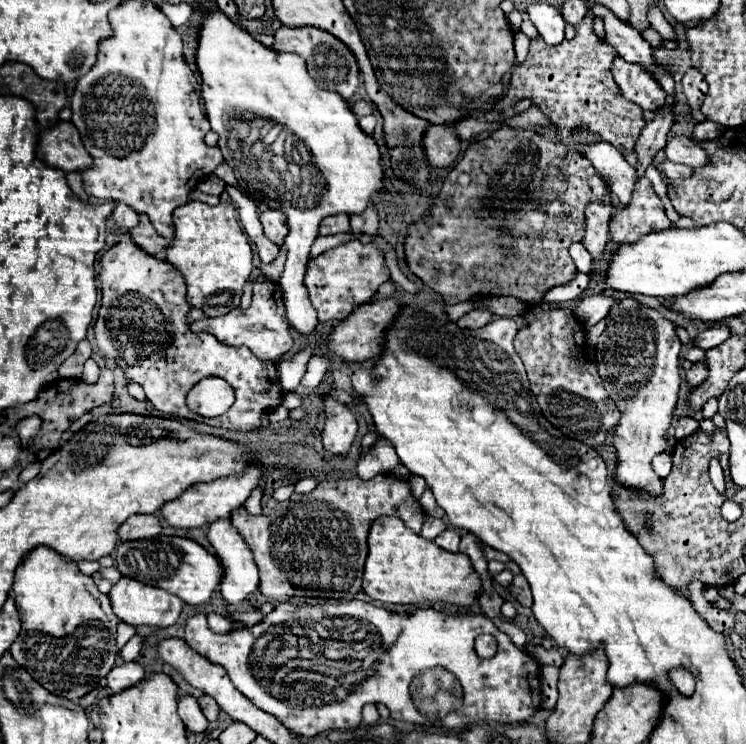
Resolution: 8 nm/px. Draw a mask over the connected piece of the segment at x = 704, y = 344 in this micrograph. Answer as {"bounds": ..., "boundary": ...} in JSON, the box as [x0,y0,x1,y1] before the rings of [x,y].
{"bounds":[694,326,728,350],"boundary":[[[718,326],[718,328],[708,328],[708,330],[704,330],[704,332],[700,332],[698,336],[696,336],[696,340],[694,340],[694,344],[698,346],[698,348],[702,348],[702,350],[710,350],[710,348],[714,348],[714,346],[718,346],[718,344],[722,344],[724,340],[728,340],[728,332],[726,332],[726,328],[722,326]]]}

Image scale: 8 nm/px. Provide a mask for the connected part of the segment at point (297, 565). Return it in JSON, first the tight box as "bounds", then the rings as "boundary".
{"bounds":[230,474,422,602],"boundary":[[[378,474],[372,480],[356,478],[340,478],[340,480],[324,480],[308,494],[296,494],[286,502],[274,502],[272,496],[264,494],[262,498],[262,514],[250,516],[244,508],[236,508],[230,516],[238,534],[246,540],[254,554],[254,562],[260,570],[260,592],[276,602],[288,602],[292,598],[302,596],[322,596],[322,598],[352,598],[362,590],[362,570],[366,560],[366,536],[374,518],[378,516],[398,516],[404,524],[420,534],[422,528],[422,510],[414,502],[410,494],[410,486],[406,480],[396,480],[390,474]]]}

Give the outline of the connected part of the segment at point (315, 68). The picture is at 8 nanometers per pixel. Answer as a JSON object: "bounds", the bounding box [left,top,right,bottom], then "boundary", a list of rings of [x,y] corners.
{"bounds":[272,26,360,102],"boundary":[[[282,26],[274,32],[272,48],[278,52],[294,52],[294,54],[302,56],[308,66],[308,74],[316,80],[316,84],[324,90],[338,92],[346,102],[352,100],[352,96],[356,94],[356,90],[360,86],[360,70],[358,70],[356,56],[352,54],[350,48],[346,48],[346,44],[342,40],[338,40],[336,36],[332,36],[326,30],[320,30],[314,26],[300,26],[300,28]]]}

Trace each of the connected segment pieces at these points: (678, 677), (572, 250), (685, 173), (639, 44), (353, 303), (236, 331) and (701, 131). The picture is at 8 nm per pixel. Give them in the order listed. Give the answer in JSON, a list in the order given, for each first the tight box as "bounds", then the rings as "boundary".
[{"bounds":[670,668,694,694],"boundary":[[[676,668],[672,674],[670,674],[670,678],[674,680],[674,686],[678,688],[678,692],[682,692],[682,694],[692,694],[694,692],[694,676],[690,676],[684,668]]]},{"bounds":[569,242,593,274],"boundary":[[[576,242],[569,248],[569,254],[572,257],[577,270],[588,274],[591,270],[593,258],[590,252],[582,246],[582,242]]]},{"bounds":[658,160,694,180],"boundary":[[[666,160],[666,164],[662,164],[662,168],[658,168],[658,170],[666,172],[666,176],[670,176],[672,180],[684,180],[684,178],[690,178],[694,174],[694,168],[690,168],[686,164],[676,164],[670,160]]]},{"bounds":[592,4,656,70],"boundary":[[[598,4],[592,8],[592,14],[602,18],[604,22],[604,40],[616,48],[616,52],[626,62],[642,64],[646,70],[650,70],[656,62],[652,60],[652,46],[640,36],[638,30],[634,30],[630,24],[622,22],[614,16],[612,10]]]},{"bounds":[304,206,390,322],"boundary":[[[370,206],[362,216],[350,216],[350,224],[354,234],[352,242],[336,246],[308,260],[304,286],[308,288],[314,310],[318,312],[318,320],[330,320],[330,322],[344,320],[350,314],[350,310],[354,310],[358,304],[370,302],[382,282],[390,280],[390,272],[386,268],[382,252],[374,244],[362,244],[359,240],[360,232],[366,232],[372,236],[378,234],[376,210]]]},{"bounds":[190,276,292,361],"boundary":[[[258,276],[254,280],[254,294],[248,310],[232,310],[226,316],[204,318],[200,322],[192,322],[190,328],[192,332],[210,332],[220,342],[230,346],[248,346],[262,361],[280,359],[282,354],[286,354],[292,348],[292,334],[290,334],[290,324],[286,322],[282,292],[276,282],[270,282],[264,276]]]},{"bounds":[694,120,724,142],"boundary":[[[704,120],[704,122],[700,122],[700,124],[698,124],[698,128],[694,128],[694,138],[696,138],[698,142],[716,140],[716,138],[720,138],[720,136],[722,136],[722,130],[724,130],[724,128],[716,128],[716,124],[714,124],[714,122]]]}]

